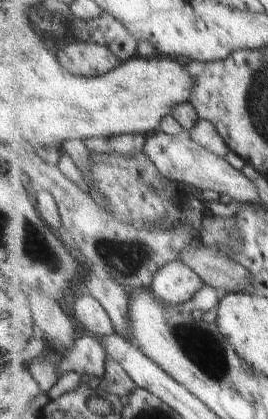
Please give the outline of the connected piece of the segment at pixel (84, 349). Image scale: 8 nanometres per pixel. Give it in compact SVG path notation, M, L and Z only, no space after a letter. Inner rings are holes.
M83 335L72 350L58 357L58 374L74 370L91 381L103 380L107 354L99 336Z

